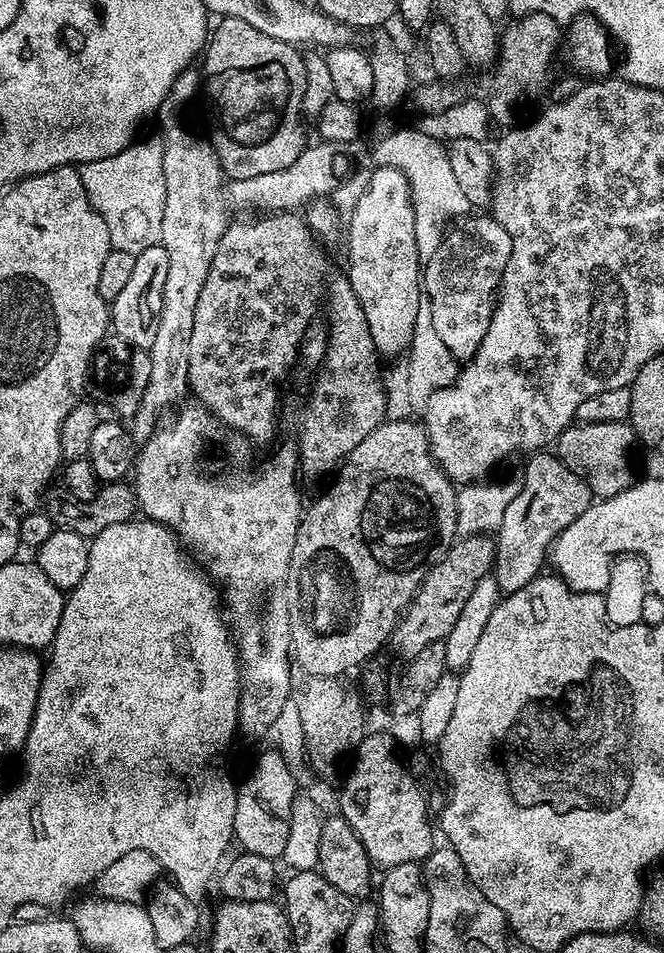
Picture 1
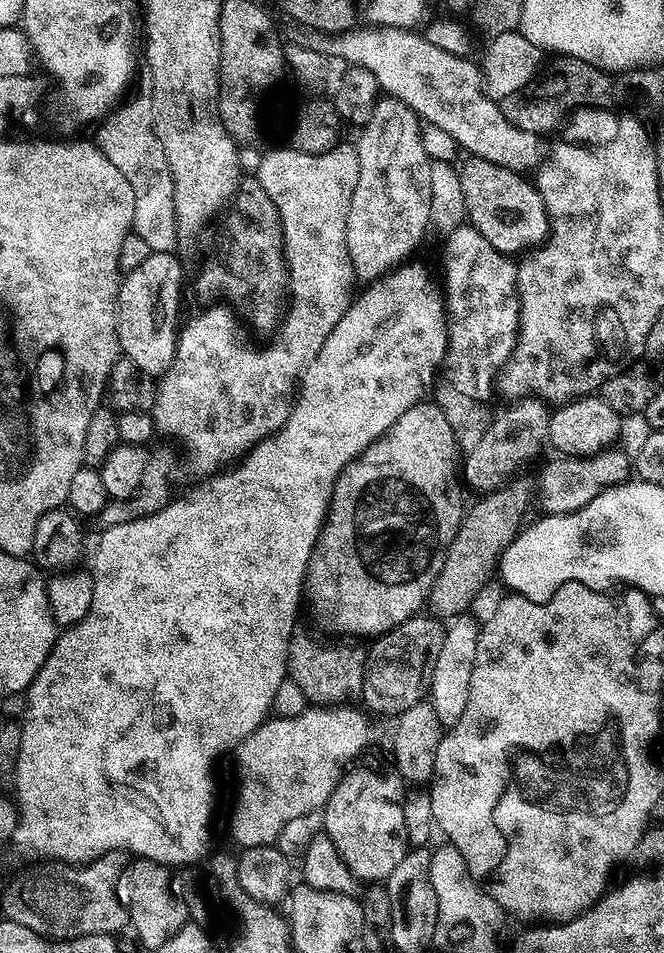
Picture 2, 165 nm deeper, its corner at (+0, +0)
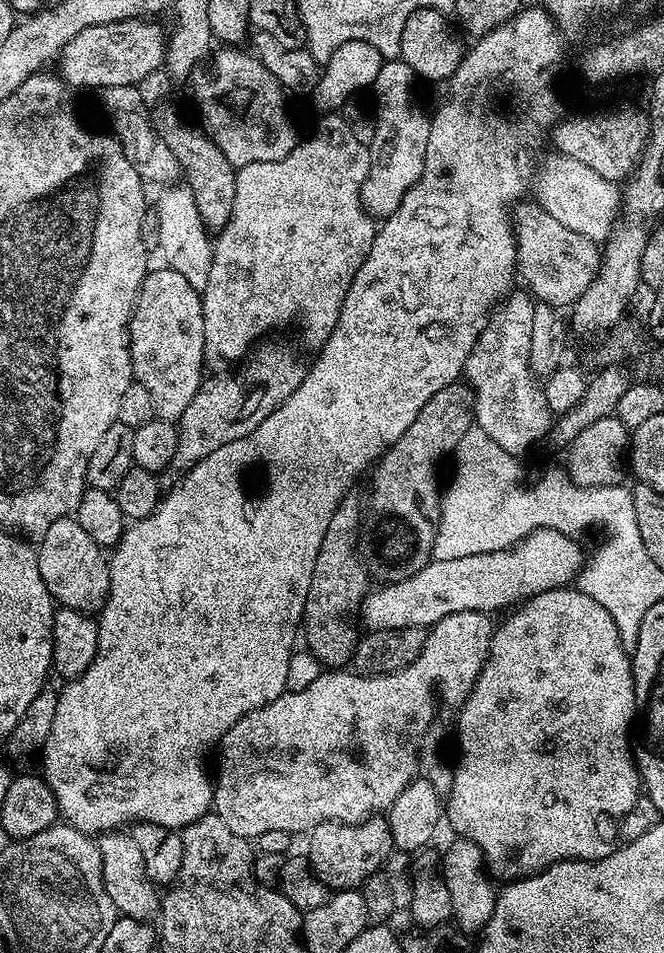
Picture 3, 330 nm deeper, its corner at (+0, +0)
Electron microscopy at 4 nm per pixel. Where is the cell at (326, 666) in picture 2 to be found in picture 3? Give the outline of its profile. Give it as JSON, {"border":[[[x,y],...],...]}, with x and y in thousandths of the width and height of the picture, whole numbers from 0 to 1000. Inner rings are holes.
{"border":[[[521,518],[518,522],[512,524],[512,530],[506,532],[503,535],[503,539],[497,544],[497,552],[491,552],[491,565],[485,565],[485,573],[479,577],[479,586],[473,590],[473,602],[467,607],[467,619],[464,620],[464,626],[461,627],[461,636],[458,637],[458,648],[455,652],[455,672],[458,675],[458,672],[461,675],[462,683],[470,684],[473,690],[482,693],[483,698],[489,702],[494,703],[512,703],[517,702],[520,699],[529,698],[532,696],[535,686],[536,686],[536,678],[539,675],[539,662],[536,663],[536,659],[533,656],[529,655],[527,652],[523,651],[521,647],[518,647],[518,642],[530,642],[544,637],[548,632],[548,626],[554,624],[557,620],[557,605],[554,602],[554,597],[551,595],[550,589],[545,587],[542,588],[542,583],[539,580],[536,580],[536,567],[539,571],[539,563],[544,561],[545,558],[545,529],[542,526],[542,529],[539,526],[535,525],[533,522],[530,522],[530,518]]]}

